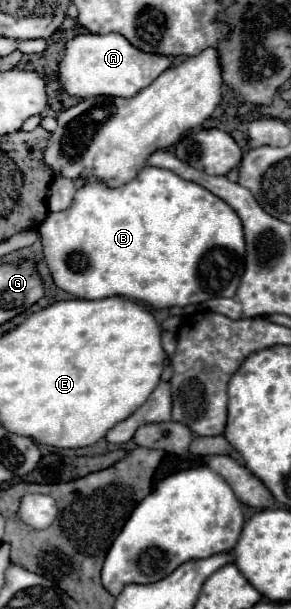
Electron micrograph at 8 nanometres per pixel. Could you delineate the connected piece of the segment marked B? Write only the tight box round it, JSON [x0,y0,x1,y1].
[39,167,245,307]

